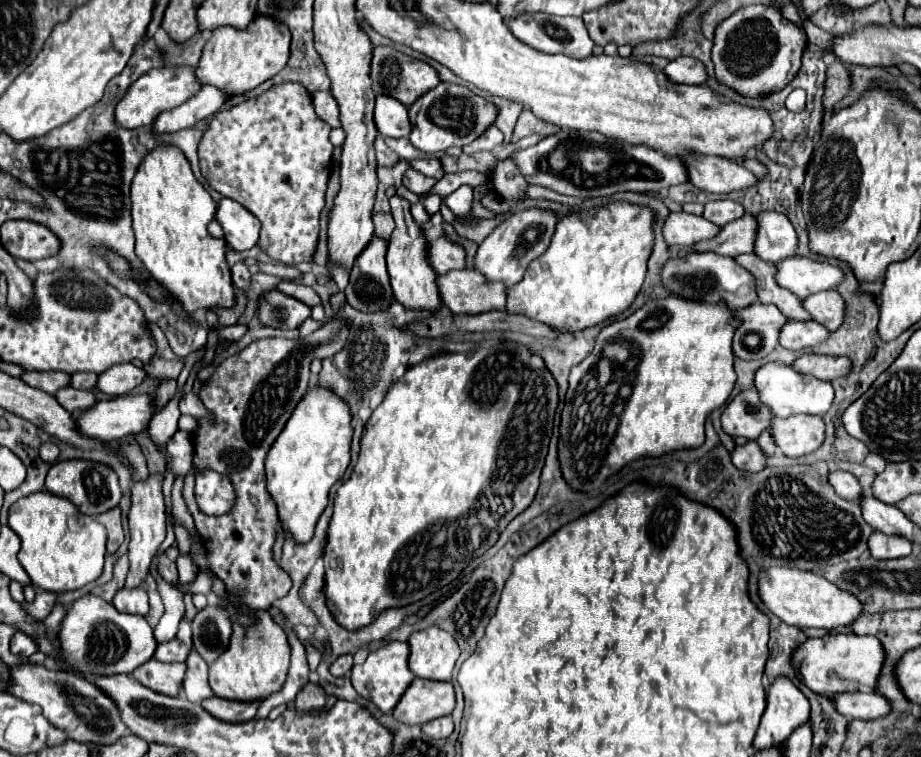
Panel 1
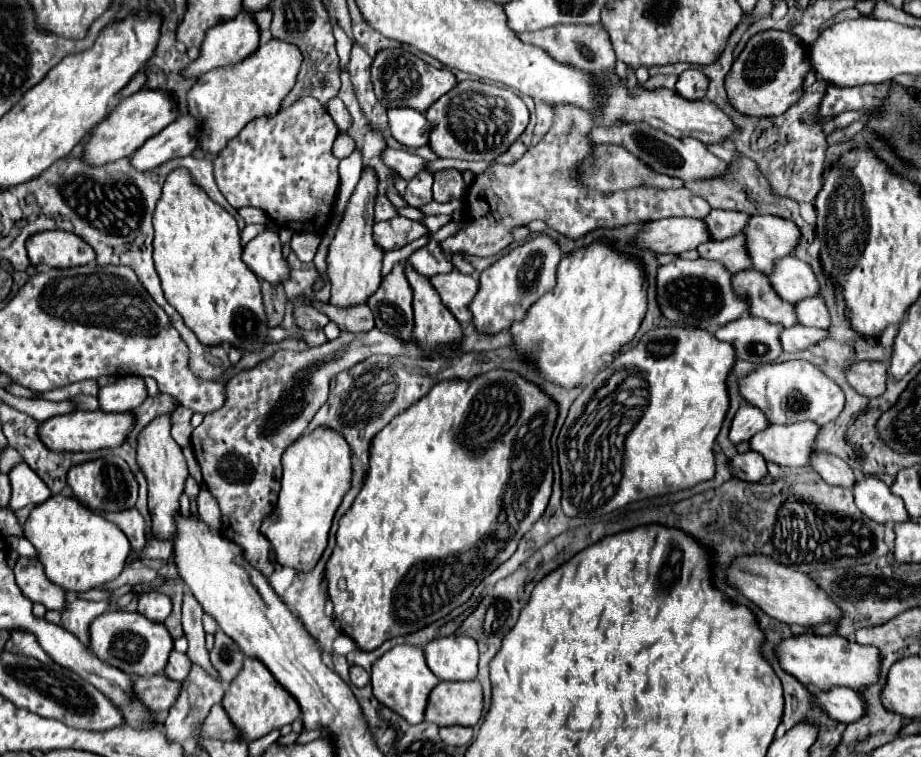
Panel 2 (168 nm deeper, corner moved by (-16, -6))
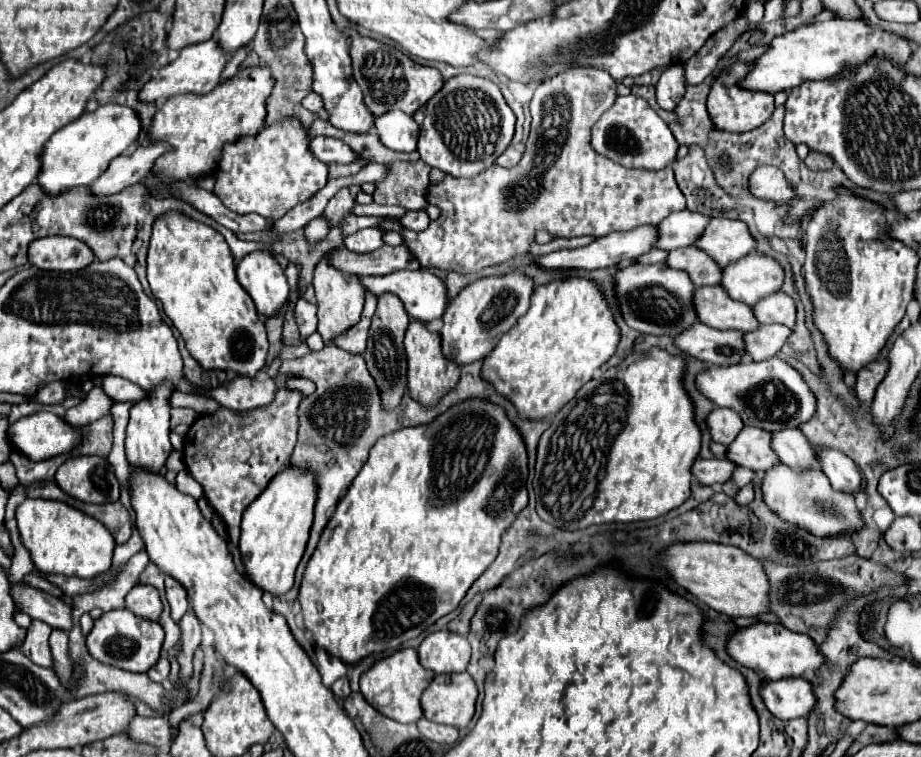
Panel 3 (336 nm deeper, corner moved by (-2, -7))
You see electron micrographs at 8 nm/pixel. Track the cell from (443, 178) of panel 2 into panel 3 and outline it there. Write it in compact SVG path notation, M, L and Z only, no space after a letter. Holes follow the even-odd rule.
M422 208L422 210L406 212L406 216L402 216L402 218L400 218L400 222L402 222L402 226L404 226L404 228L420 232L420 230L426 230L426 226L430 224L430 218L428 218L426 210Z

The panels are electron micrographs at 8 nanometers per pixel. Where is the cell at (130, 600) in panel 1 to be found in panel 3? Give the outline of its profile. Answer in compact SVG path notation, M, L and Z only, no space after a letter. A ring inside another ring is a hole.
M136 584L126 596L126 608L130 612L134 612L136 616L140 616L140 618L158 620L158 616L162 614L160 594L158 594L158 590L154 586Z

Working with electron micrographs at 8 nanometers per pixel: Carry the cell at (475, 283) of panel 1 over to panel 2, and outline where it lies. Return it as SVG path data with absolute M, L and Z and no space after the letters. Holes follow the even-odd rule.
M450 271L444 275L430 277L432 287L440 295L442 303L456 317L456 321L466 327L472 321L472 313L468 313L468 305L478 289L478 279L474 275L462 275L458 271Z

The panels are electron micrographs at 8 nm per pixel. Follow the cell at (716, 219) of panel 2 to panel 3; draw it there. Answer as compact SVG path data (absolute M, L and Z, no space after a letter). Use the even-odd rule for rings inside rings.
M682 210L682 212L670 214L666 220L662 220L658 224L658 234L660 234L658 248L674 250L674 248L694 244L698 234L702 234L702 230L706 230L708 220L710 220L710 216L692 212L692 210Z

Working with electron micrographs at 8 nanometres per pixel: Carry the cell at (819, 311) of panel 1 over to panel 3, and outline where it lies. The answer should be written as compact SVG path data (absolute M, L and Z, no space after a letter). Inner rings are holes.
M776 292L758 302L754 306L754 314L760 320L760 324L784 324L788 328L794 328L796 322L794 300L784 292Z

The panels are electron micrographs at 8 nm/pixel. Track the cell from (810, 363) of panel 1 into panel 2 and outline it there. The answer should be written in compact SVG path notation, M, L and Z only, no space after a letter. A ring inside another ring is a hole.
M860 361L846 371L848 383L866 397L880 397L886 391L888 365L880 361Z

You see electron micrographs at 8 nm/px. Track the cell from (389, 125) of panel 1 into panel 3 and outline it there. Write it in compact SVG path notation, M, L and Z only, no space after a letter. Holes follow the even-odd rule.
M392 110L374 120L376 132L384 146L396 152L414 152L418 142L418 124L412 120L412 116Z

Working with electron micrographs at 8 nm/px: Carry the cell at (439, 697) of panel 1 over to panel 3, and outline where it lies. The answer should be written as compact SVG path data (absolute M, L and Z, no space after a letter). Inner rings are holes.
M468 672L440 674L422 694L424 718L454 728L466 728L474 716L476 696L476 684Z

